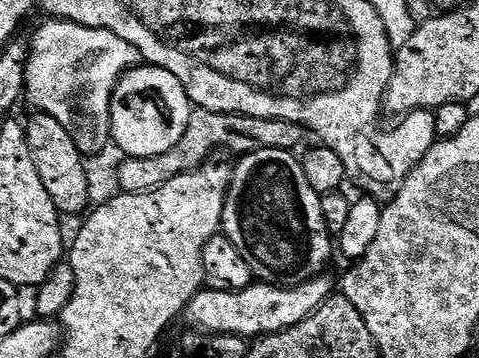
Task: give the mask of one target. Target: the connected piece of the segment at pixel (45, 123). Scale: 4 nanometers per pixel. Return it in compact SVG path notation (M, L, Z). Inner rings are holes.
M33 113L30 116L29 123L24 124L25 136L31 161L35 161L35 170L39 173L39 181L43 181L43 189L47 189L47 197L51 197L55 209L62 216L84 216L91 207L89 171L85 168L87 159L77 147L74 132L50 115Z

